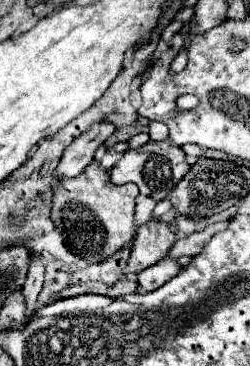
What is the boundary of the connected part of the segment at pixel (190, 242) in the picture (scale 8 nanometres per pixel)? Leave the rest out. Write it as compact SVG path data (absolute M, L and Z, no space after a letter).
M213 223L209 227L205 227L203 231L195 231L189 237L181 237L175 241L175 245L169 251L169 257L179 259L181 255L197 255L201 251L201 247L205 247L205 241L209 241L209 237L213 237L213 233L219 233L221 229L225 229L225 223Z

